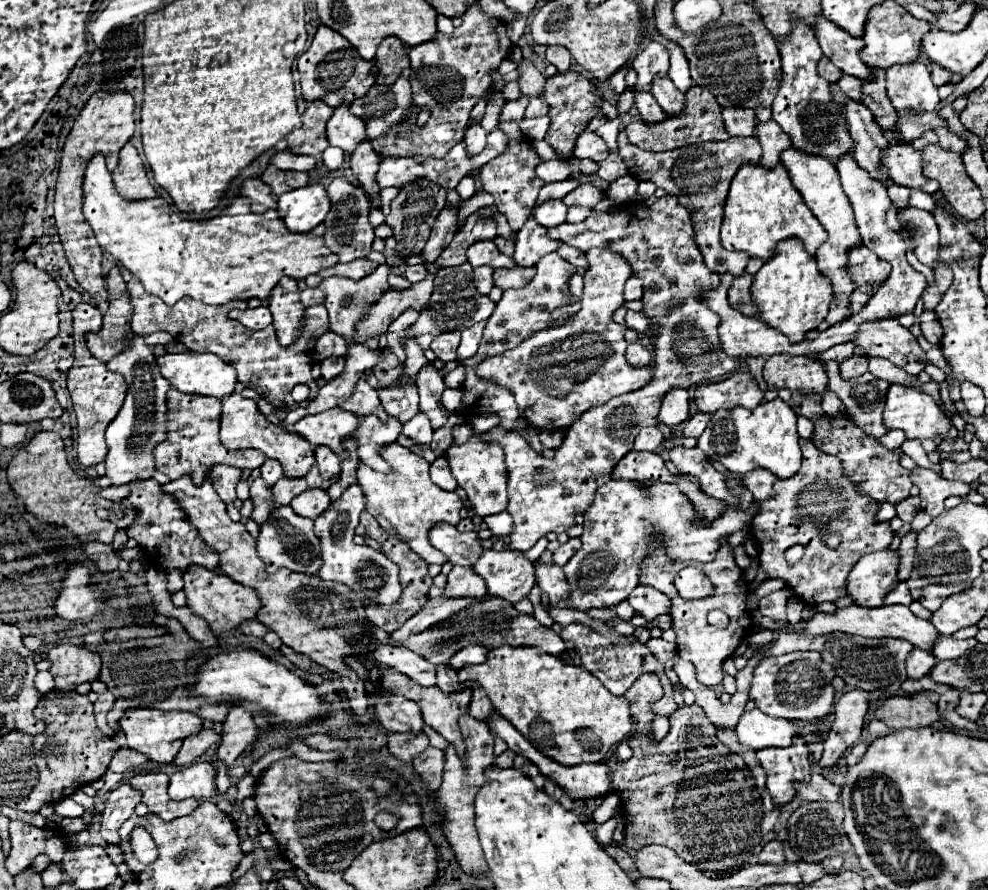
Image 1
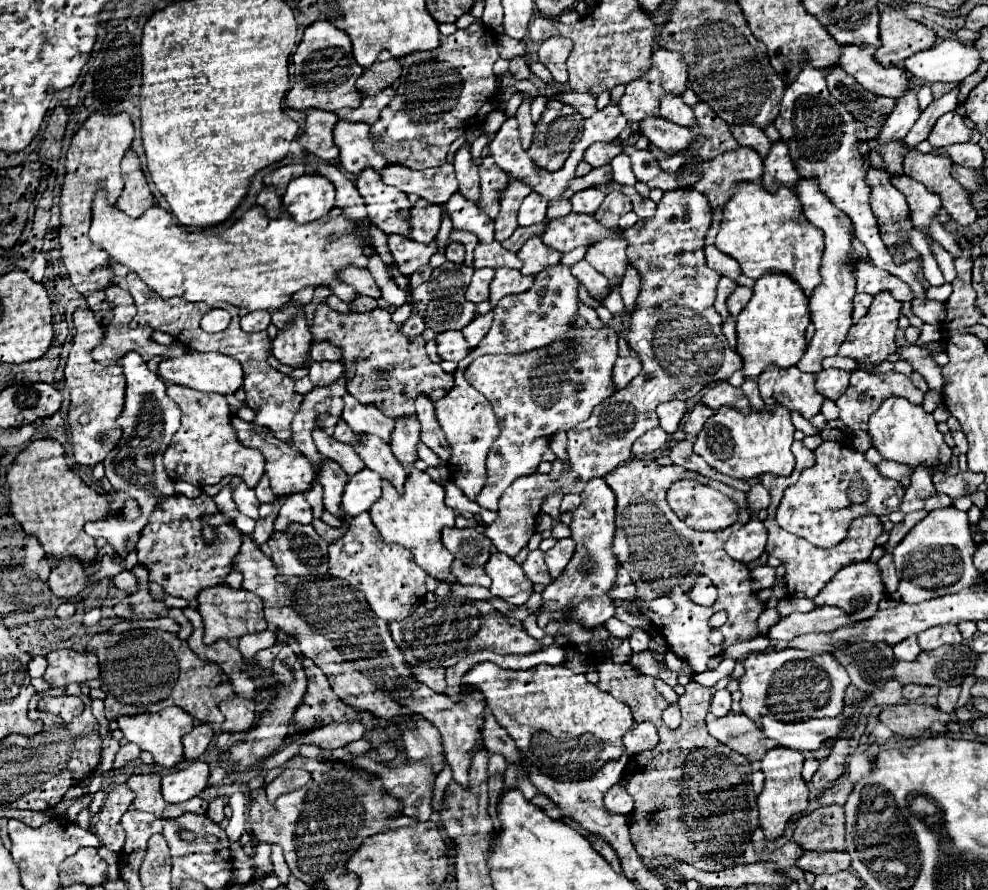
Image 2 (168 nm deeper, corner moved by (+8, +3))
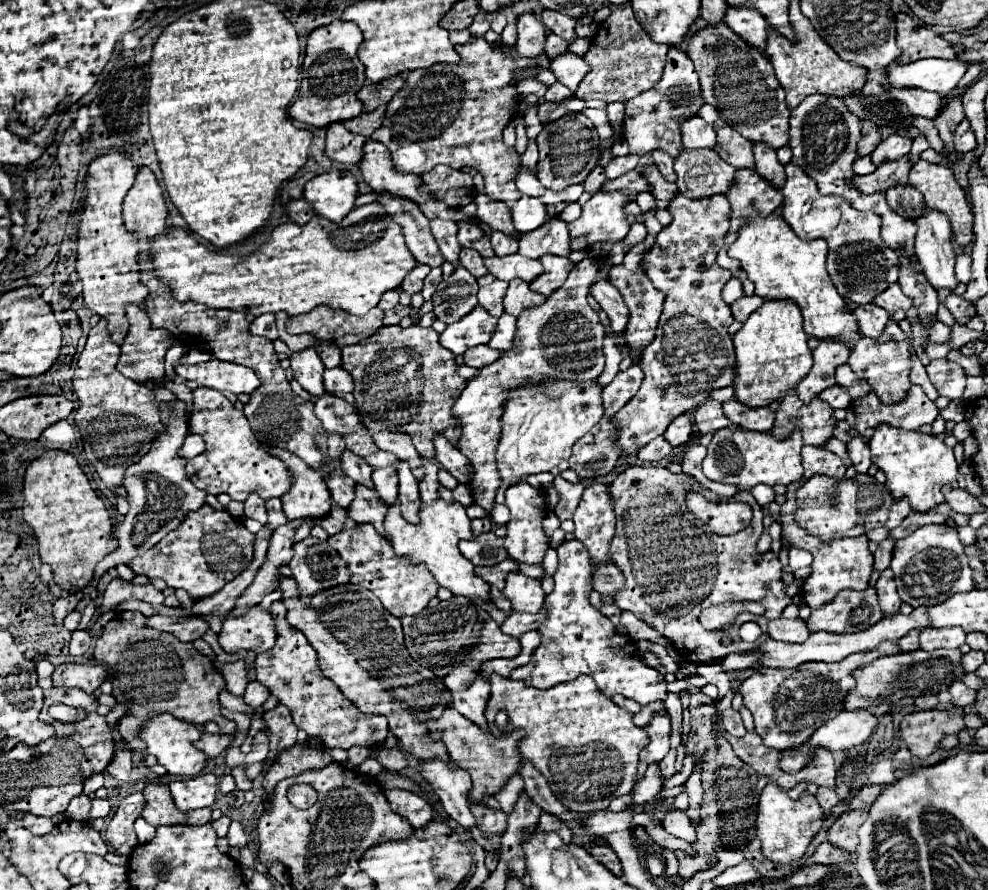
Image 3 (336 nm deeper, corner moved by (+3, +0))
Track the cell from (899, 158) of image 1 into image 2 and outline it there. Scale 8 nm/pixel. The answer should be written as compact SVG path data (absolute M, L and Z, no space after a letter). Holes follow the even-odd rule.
M892 174L890 182L906 196L906 202L912 212L912 224L928 232L928 224L932 216L938 214L940 208L940 196L930 192L924 184L916 182L908 174Z

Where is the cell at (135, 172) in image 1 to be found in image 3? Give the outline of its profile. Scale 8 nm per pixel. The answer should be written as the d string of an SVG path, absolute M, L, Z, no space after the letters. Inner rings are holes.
M141 167L133 187L129 189L129 193L127 193L125 201L123 201L125 229L129 233L137 233L139 237L153 239L153 237L167 231L167 223L165 223L167 215L169 215L169 211L167 211L167 205L165 205L165 199L163 199L163 189L157 183L157 177L151 173L149 167Z

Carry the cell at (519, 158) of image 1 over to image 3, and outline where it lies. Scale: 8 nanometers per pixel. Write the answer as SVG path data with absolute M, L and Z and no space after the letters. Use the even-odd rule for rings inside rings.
M493 233L491 235L491 245L497 257L505 257L505 255L513 255L519 249L519 241L515 237L507 237L501 233Z

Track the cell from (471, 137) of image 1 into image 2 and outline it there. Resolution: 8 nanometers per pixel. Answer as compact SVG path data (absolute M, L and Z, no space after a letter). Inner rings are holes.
M464 144L456 150L454 170L456 170L458 186L460 186L458 192L468 200L478 202L478 198L480 198L480 178L478 178L478 166L472 160L470 144Z

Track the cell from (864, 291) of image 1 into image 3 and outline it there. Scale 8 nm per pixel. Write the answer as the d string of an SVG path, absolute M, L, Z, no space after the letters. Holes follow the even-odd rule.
M869 303L865 307L857 307L855 309L855 315L859 319L859 325L861 325L861 335L865 337L871 337L871 339L879 339L887 321L889 321L889 313L887 311L881 311L881 307Z

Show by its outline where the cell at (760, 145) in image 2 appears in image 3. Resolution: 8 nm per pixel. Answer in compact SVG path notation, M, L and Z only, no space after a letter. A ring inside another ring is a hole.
M755 143L753 147L755 151L755 165L757 165L757 173L769 181L773 187L781 189L785 185L785 171L783 165L777 161L777 155L771 147L765 147L763 143Z

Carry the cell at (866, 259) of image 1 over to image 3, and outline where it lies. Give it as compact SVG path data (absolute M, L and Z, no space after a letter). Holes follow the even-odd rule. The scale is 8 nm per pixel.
M895 283L895 287L889 287L887 291L883 291L881 295L877 295L877 299L873 301L875 305L879 305L879 307L883 307L885 311L889 311L889 313L895 313L895 311L899 311L899 309L903 309L903 311L907 311L913 303L909 303L909 297L905 297L903 295L903 291L901 291L901 287Z

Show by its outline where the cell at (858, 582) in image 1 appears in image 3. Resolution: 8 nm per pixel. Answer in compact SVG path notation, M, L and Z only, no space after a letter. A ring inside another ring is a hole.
M875 589L865 591L841 591L835 601L821 609L815 609L807 619L811 633L859 633L881 621L881 607L877 603Z

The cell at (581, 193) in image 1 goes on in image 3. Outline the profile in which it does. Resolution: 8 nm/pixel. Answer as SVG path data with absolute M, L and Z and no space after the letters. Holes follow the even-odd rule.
M599 191L581 211L581 217L569 223L571 239L585 237L587 247L599 243L617 243L625 239L631 223L627 221L625 205L631 201L623 191Z

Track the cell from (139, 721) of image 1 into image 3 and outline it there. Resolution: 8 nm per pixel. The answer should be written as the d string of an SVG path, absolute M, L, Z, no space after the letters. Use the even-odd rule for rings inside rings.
M163 713L163 715L155 717L141 731L141 739L147 743L147 751L157 757L157 763L161 763L171 775L177 775L177 777L195 777L207 765L207 761L209 761L207 755L193 745L195 741L201 739L201 735L203 733L201 733L199 727L189 725L189 723L177 719L169 713Z

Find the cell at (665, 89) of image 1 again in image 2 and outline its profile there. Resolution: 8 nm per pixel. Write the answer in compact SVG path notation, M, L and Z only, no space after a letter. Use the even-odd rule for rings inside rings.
M664 94L660 100L660 116L666 120L672 120L680 126L692 126L694 124L694 114L688 104L682 102L680 96L676 94Z

